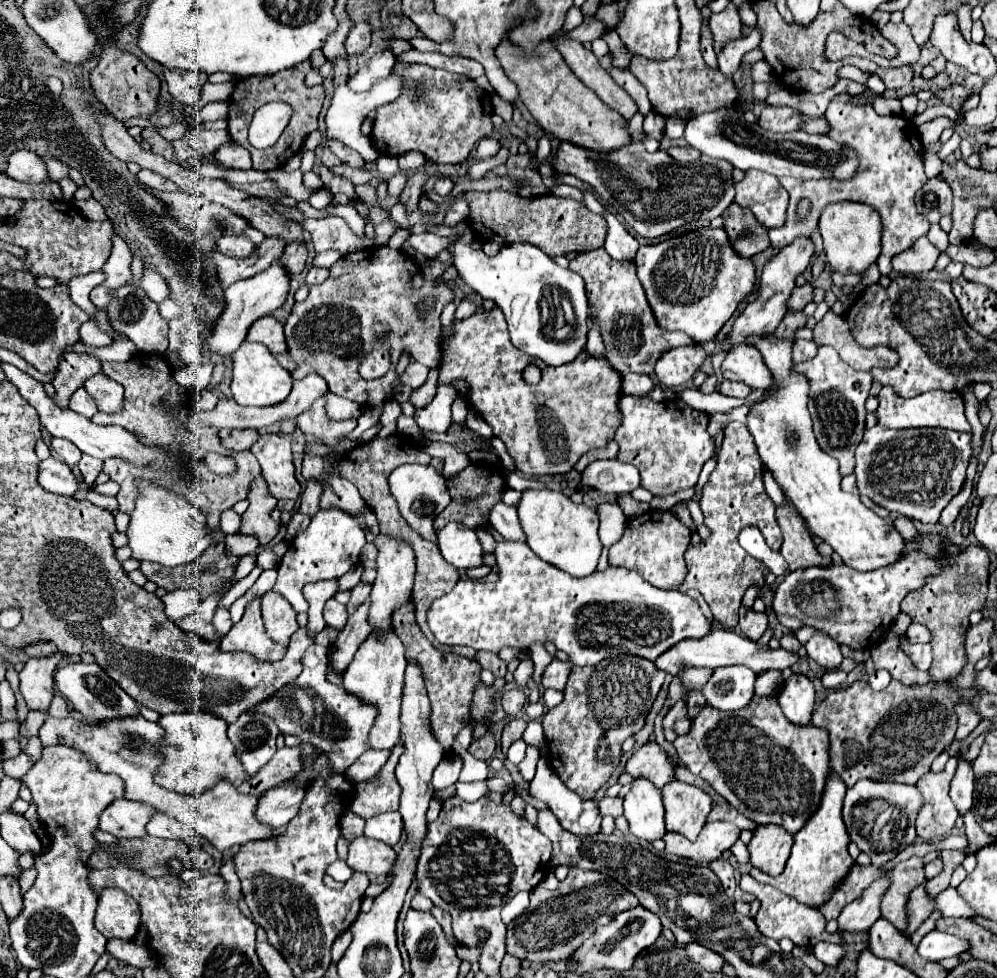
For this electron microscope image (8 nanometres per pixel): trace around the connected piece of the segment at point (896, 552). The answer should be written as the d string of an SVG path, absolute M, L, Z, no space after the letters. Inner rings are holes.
M762 336L752 338L752 344L760 350L774 376L772 386L778 386L778 390L768 400L756 404L748 414L748 430L754 436L762 462L770 468L786 498L798 508L808 528L820 540L828 542L834 552L840 554L846 566L854 570L876 570L896 564L906 544L900 532L894 528L894 520L880 518L860 502L860 496L840 490L842 476L836 458L822 452L816 444L810 412L806 408L810 386L804 376L792 372L792 342L776 336ZM790 432L798 434L796 446L788 444Z

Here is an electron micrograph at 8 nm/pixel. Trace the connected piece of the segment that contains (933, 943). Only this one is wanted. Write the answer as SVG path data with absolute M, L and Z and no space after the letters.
M938 930L926 934L918 944L920 956L928 960L944 960L950 956L960 956L968 950L970 950L970 942L966 938L958 938L946 932L938 932Z

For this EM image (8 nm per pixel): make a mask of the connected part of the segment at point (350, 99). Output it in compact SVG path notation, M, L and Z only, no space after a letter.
M390 74L388 78L376 82L376 86L374 86L372 90L362 92L362 94L353 92L346 84L338 86L333 95L332 106L330 106L330 110L328 110L326 122L324 122L324 124L326 124L326 136L328 136L330 140L338 140L338 142L342 142L342 144L358 150L366 162L376 162L378 150L372 146L370 138L360 132L360 126L362 126L364 118L366 118L372 110L376 110L376 108L382 106L382 104L388 104L388 102L396 100L396 98L400 96L400 90L402 90L402 80L400 80L398 76L394 76L394 74Z

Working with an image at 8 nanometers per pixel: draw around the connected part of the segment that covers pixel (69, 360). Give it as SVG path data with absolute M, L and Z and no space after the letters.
M66 352L58 372L52 380L56 394L54 394L54 402L66 410L70 396L84 386L84 382L100 372L100 360L92 358L90 354L76 354L76 352Z

